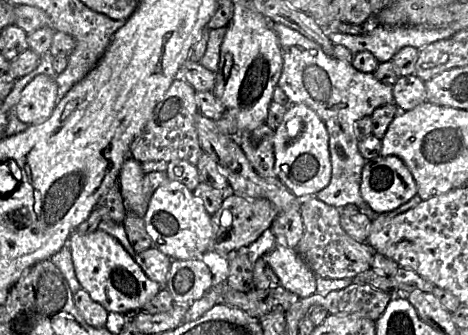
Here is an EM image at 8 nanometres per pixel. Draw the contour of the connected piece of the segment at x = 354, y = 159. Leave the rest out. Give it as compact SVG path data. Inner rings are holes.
M270 21L270 26L278 37L283 58L282 73L277 86L284 91L290 103L302 103L315 111L328 131L331 181L316 194L316 198L339 210L348 204L354 204L371 220L379 215L394 217L422 202L416 194L395 210L378 214L360 194L362 170L367 160L359 151L359 139L354 131L354 123L364 116L371 116L376 108L394 103L392 86L378 81L373 73L361 72L351 63L327 56L315 41L296 30L273 21Z

